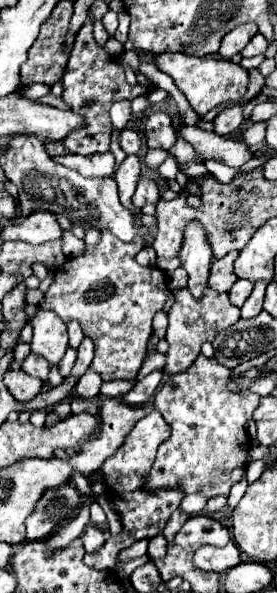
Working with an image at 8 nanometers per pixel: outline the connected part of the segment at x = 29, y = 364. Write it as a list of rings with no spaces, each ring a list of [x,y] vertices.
[[[28,354],[28,358],[22,362],[22,370],[42,382],[48,382],[48,362],[42,358],[42,356],[36,356],[36,354]]]

